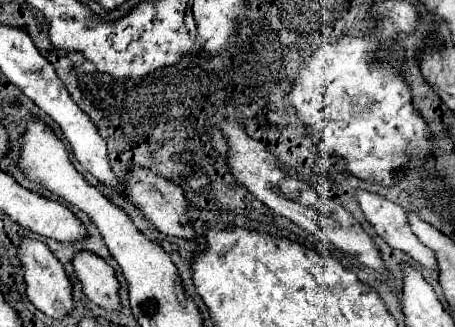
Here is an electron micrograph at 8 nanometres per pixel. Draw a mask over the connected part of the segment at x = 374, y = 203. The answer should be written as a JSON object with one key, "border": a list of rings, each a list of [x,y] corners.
{"border":[[[356,189],[356,201],[366,215],[366,219],[372,223],[376,233],[394,249],[406,251],[412,259],[422,263],[430,273],[436,275],[436,259],[434,253],[420,245],[418,237],[412,233],[406,213],[400,205],[388,201],[386,197],[370,191]]]}

